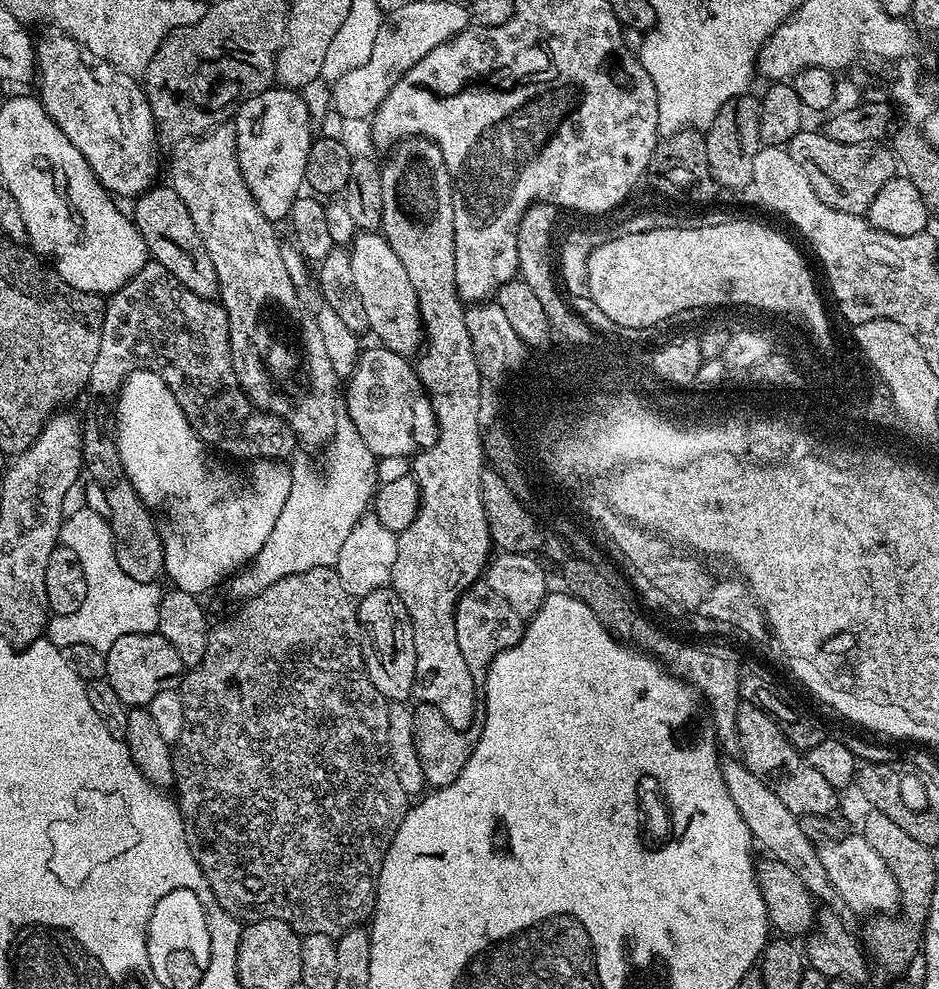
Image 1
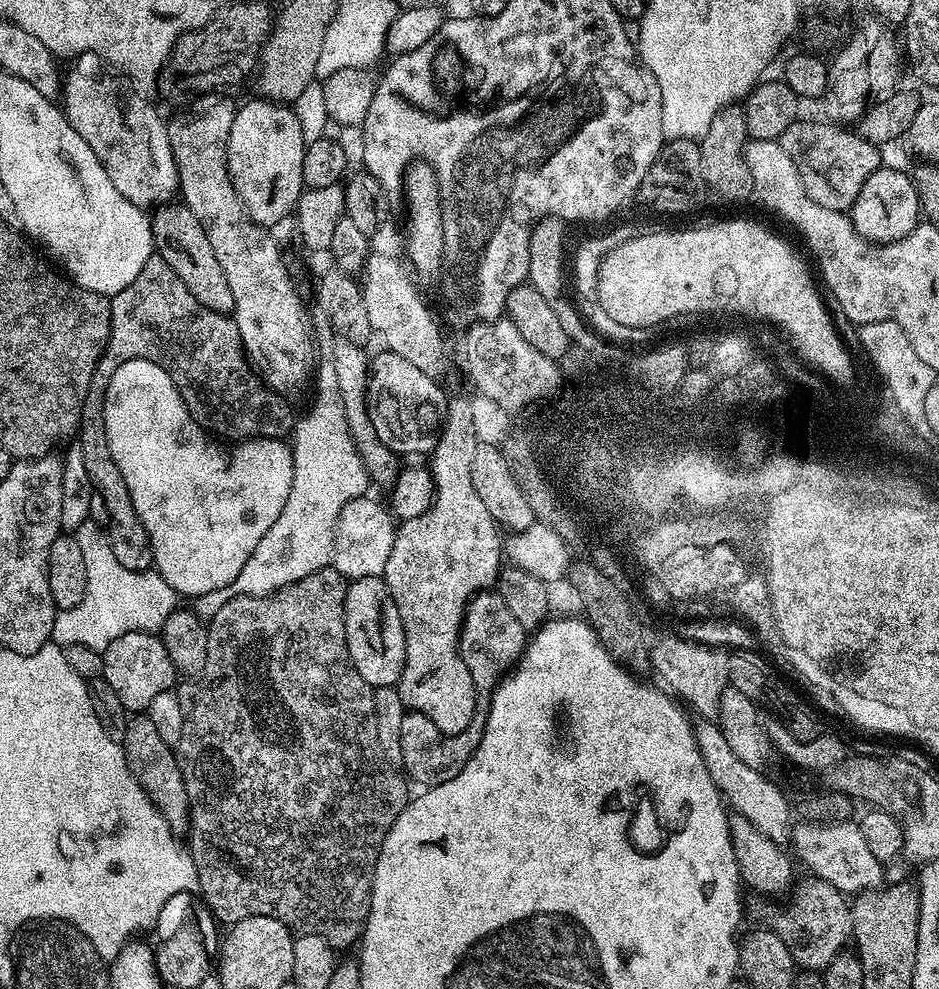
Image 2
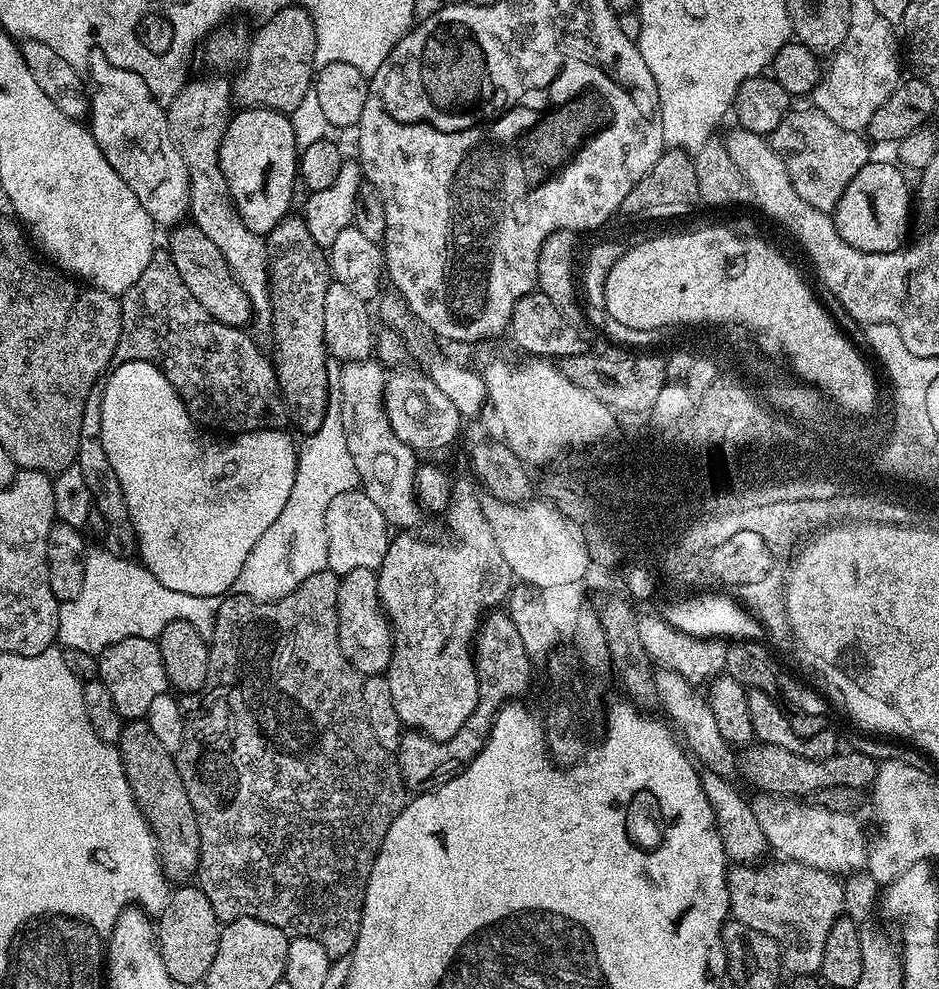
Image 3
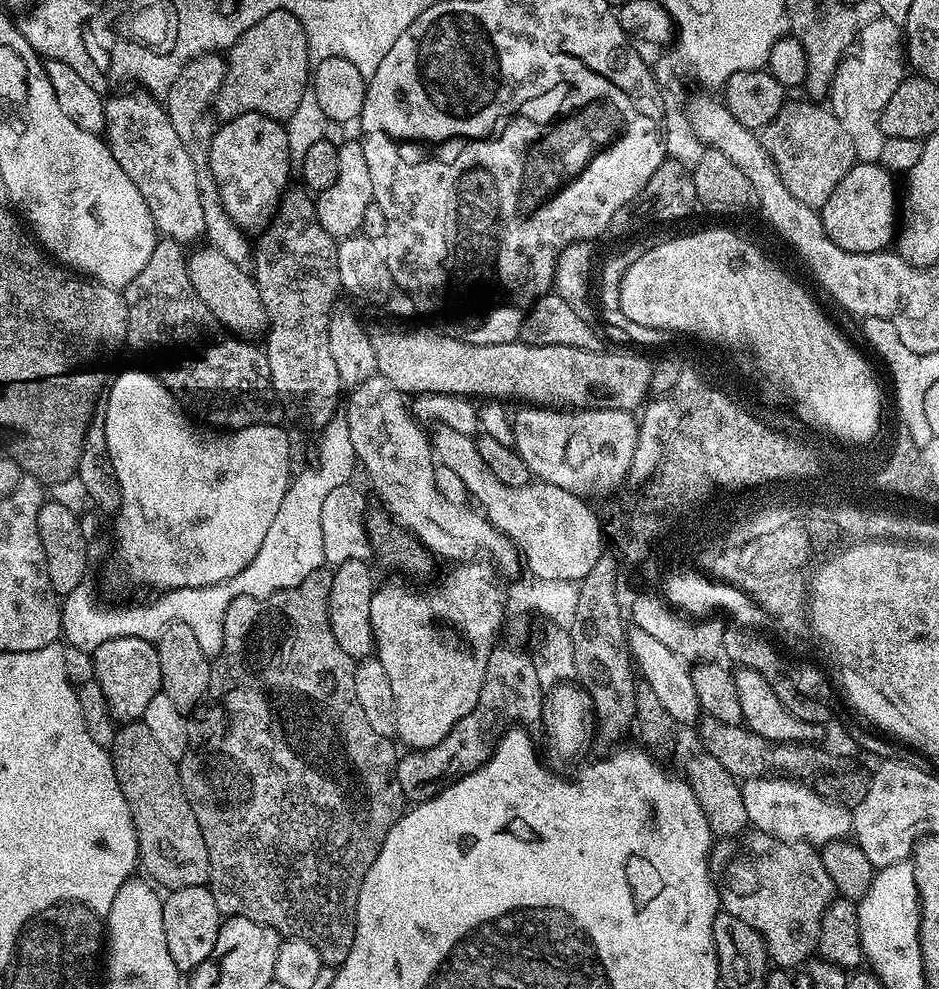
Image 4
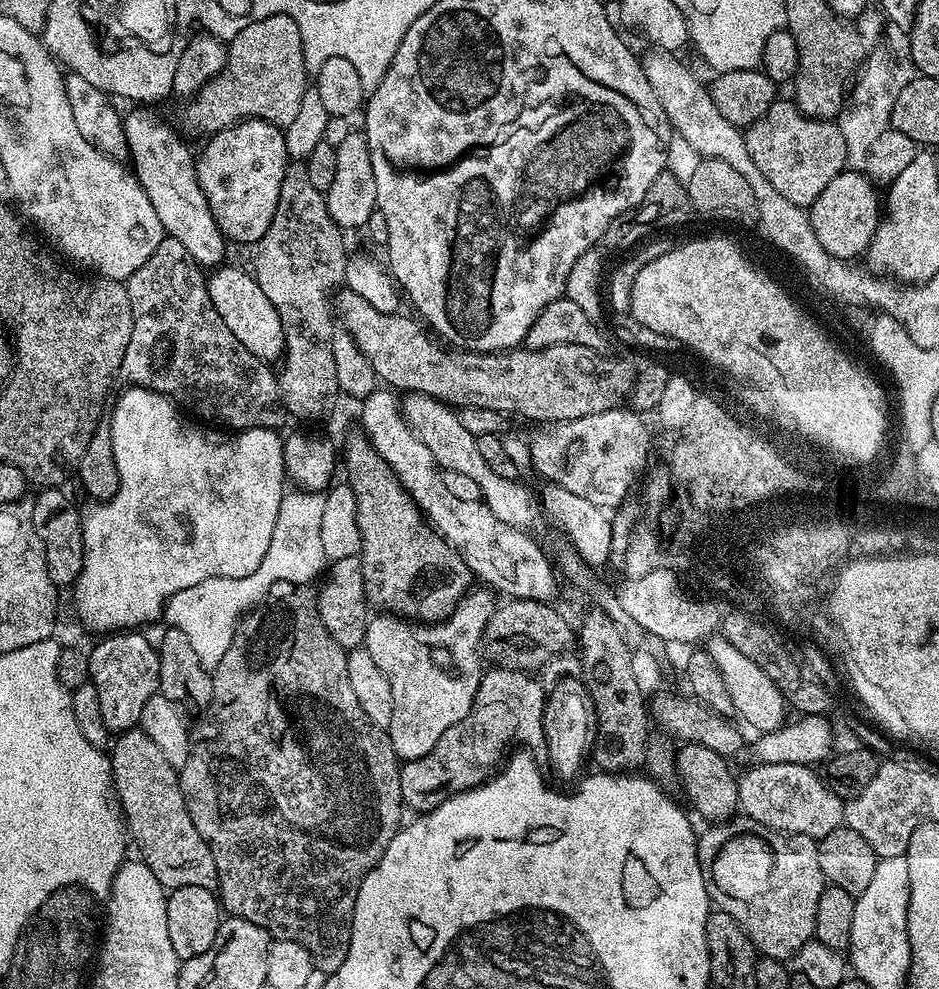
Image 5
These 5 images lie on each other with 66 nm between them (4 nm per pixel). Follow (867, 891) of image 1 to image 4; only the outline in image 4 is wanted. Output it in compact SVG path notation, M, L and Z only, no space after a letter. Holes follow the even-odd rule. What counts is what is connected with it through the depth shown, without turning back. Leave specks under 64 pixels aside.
M759 776L740 785L742 806L746 806L749 825L779 840L813 846L843 840L852 831L852 813L840 804L820 797L812 786L783 776Z

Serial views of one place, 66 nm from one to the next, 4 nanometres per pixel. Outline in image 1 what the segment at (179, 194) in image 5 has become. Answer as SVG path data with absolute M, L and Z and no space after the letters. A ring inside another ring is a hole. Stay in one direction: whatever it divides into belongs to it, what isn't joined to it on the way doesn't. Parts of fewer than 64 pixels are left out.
M63 34L44 36L35 41L36 62L38 65L38 99L41 106L50 114L50 118L78 146L82 158L94 170L100 184L113 197L130 196L137 198L157 183L156 171L160 168L160 149L156 130L156 120L148 105L147 94L141 81L134 76L120 72L110 62L98 58L86 46L82 46L74 38Z

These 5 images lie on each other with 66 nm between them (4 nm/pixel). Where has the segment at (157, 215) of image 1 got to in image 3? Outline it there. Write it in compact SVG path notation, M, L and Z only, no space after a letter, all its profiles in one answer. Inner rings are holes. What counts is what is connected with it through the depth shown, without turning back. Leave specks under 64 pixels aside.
M191 222L181 223L169 232L171 234L166 250L171 254L183 285L198 302L202 302L202 310L206 310L206 314L218 318L218 322L226 326L244 328L247 320L254 316L252 303L246 290L242 290L242 286L234 278L226 258L222 258L218 246L214 246L214 242L210 242L210 238L206 238L206 234L202 234L202 230L198 230Z

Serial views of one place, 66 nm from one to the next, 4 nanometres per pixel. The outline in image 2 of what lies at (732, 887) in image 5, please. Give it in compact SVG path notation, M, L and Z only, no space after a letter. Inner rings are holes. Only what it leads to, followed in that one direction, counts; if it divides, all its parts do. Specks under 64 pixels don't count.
M807 879L795 885L792 908L785 912L780 908L774 909L766 924L771 932L782 938L782 942L786 942L786 950L790 950L797 969L823 973L824 968L849 947L852 940L852 909L849 897L830 886L830 882Z

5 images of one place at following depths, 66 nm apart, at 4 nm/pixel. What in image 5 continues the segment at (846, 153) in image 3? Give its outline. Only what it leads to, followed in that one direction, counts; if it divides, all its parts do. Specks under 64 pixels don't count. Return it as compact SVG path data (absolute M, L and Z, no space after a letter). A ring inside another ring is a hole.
M778 98L753 124L743 129L746 150L754 158L754 166L766 174L770 186L799 208L807 209L826 190L830 178L845 171L846 141L835 119L817 120L808 116L791 99Z

